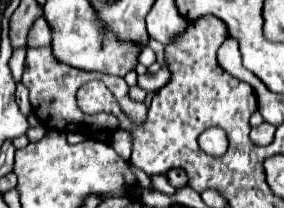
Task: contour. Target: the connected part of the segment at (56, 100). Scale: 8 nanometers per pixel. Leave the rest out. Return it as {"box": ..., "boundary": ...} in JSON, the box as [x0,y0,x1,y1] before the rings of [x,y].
{"box":[23,48,147,134],"boundary":[[[29,48],[27,60],[25,60],[25,72],[23,72],[23,84],[29,88],[29,100],[33,106],[33,114],[37,116],[39,124],[51,130],[59,132],[83,132],[83,134],[95,134],[95,132],[113,132],[119,128],[119,120],[113,114],[85,114],[77,106],[77,90],[89,82],[89,80],[101,80],[107,84],[107,88],[115,94],[121,108],[135,120],[143,122],[147,114],[147,106],[143,102],[135,102],[129,98],[129,86],[121,76],[109,76],[103,72],[85,72],[79,68],[71,68],[59,60],[55,60],[51,48]]]}

